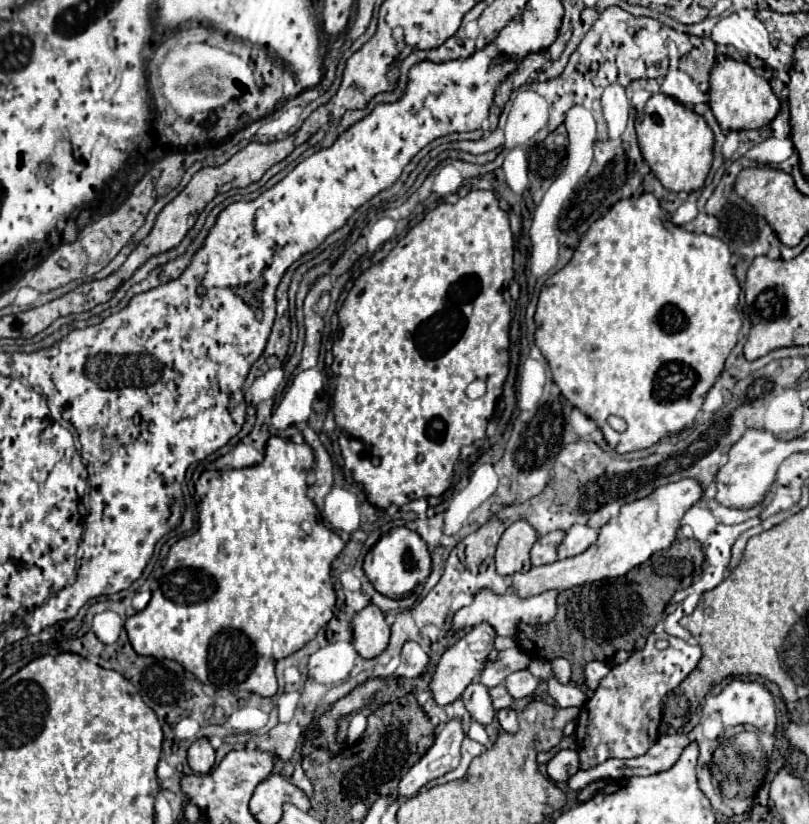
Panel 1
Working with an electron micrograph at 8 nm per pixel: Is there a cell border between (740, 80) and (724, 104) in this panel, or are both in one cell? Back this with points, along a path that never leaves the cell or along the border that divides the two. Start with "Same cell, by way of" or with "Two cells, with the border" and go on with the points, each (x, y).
Same cell, by way of (732, 92)

